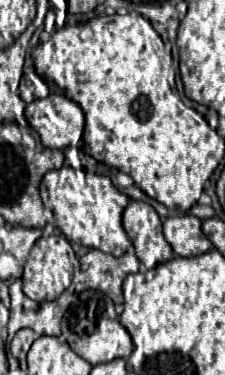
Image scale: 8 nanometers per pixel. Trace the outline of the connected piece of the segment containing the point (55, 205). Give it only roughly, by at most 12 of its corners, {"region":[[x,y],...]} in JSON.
{"region":[[63,165],[43,205],[71,243],[117,257],[129,197],[109,177]]}

